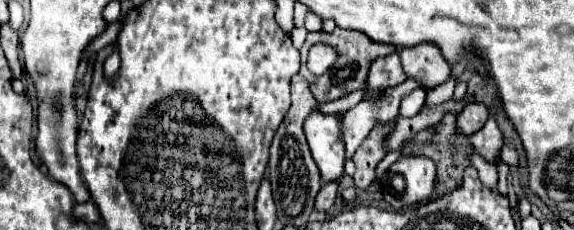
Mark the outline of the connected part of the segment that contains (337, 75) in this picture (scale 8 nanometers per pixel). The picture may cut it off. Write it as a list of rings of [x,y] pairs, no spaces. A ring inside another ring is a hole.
[[[335,28],[333,34],[327,34],[327,32],[311,32],[311,34],[307,36],[307,42],[305,42],[303,48],[301,48],[301,72],[299,72],[299,74],[309,80],[311,92],[313,92],[313,96],[317,98],[317,102],[331,102],[331,100],[339,100],[341,96],[345,96],[345,94],[349,94],[349,92],[361,88],[361,86],[365,86],[365,78],[367,78],[367,72],[369,72],[369,64],[371,64],[375,58],[387,56],[387,54],[391,54],[391,52],[395,52],[393,46],[389,46],[389,44],[377,44],[377,42],[369,40],[369,36],[365,36],[365,34],[361,34],[361,32],[341,30],[341,28]],[[317,42],[329,44],[329,46],[337,48],[337,52],[339,52],[339,58],[337,58],[335,66],[333,66],[331,72],[325,74],[325,76],[313,76],[313,74],[307,70],[307,66],[305,66],[307,52],[309,52],[309,48],[311,48],[313,44],[317,44]]]

